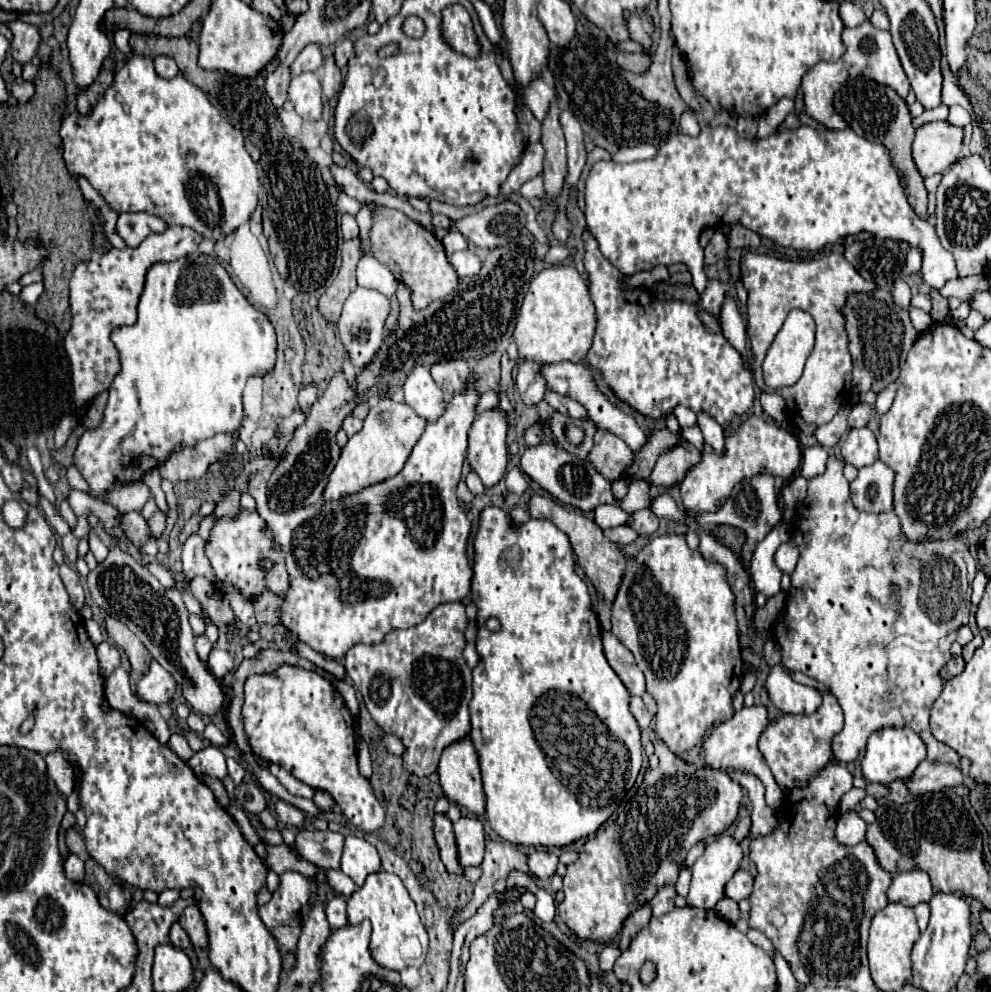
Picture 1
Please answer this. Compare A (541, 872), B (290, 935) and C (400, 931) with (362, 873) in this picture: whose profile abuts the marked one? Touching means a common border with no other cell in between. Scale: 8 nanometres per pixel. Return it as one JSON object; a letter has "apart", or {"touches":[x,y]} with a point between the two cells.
{"A":"apart","B":"apart","C":{"touches":[369,875]}}

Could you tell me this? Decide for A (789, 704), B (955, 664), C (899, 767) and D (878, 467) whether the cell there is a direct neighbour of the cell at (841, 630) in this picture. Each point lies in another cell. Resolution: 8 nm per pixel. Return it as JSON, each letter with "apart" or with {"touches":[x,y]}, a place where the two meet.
{"A":{"touches":[785,668]},"B":{"touches":[941,668]},"C":{"touches":[897,726]},"D":{"touches":[862,509]}}

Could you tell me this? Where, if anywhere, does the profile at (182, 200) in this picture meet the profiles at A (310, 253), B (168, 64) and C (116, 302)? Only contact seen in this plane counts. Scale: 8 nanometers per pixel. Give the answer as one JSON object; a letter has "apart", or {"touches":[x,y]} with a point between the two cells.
{"A":{"touches":[213,104]},"B":{"touches":[160,75]},"C":{"touches":[189,227]}}

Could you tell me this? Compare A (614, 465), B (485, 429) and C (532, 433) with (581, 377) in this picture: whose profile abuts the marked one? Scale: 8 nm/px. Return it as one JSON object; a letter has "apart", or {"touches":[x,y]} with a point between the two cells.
{"A":{"touches":[617,437]},"B":"apart","C":"apart"}

